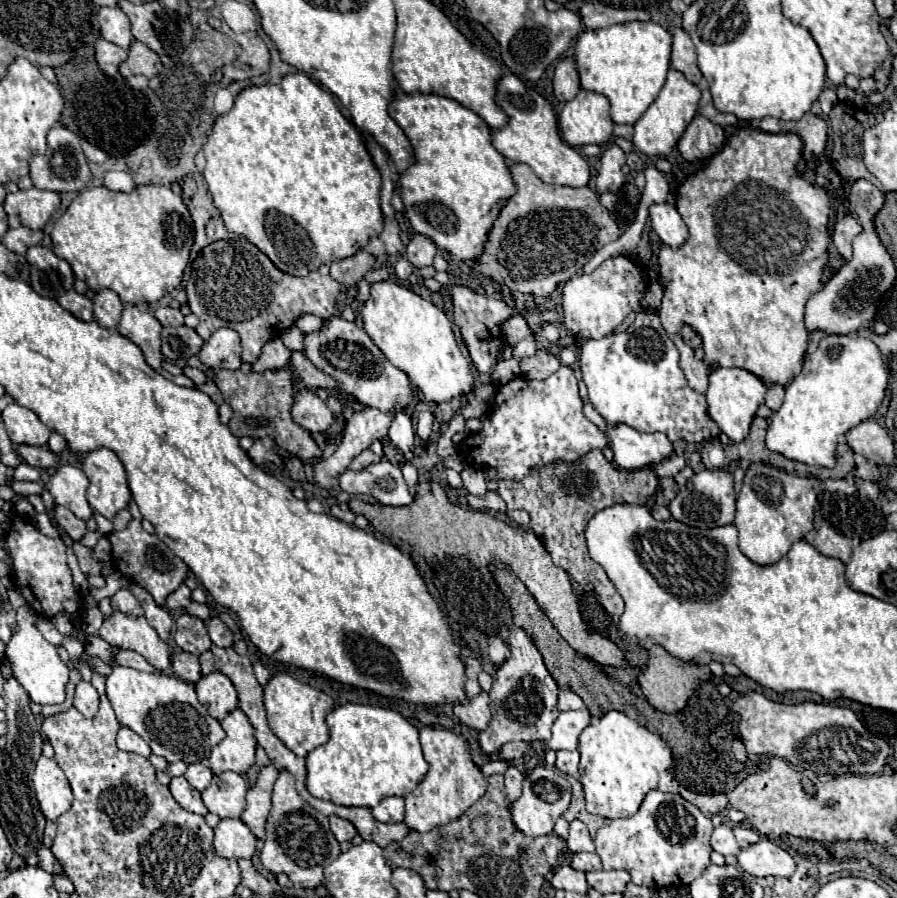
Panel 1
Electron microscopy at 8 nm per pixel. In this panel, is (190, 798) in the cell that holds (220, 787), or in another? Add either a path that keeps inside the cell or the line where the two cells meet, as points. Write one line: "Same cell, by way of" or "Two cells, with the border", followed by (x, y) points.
Two cells, with the border (201, 792), (202, 801), (204, 802), (204, 805), (208, 808), (209, 812)

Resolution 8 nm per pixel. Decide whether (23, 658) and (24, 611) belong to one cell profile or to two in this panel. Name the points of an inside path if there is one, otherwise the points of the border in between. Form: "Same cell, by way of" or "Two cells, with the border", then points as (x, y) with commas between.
Same cell, by way of (23, 635)

